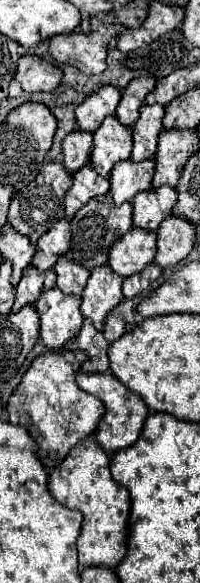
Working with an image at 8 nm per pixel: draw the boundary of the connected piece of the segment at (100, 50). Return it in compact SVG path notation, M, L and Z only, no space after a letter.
M91 17L91 33L67 33L49 39L49 53L55 61L63 65L73 65L81 69L85 75L101 73L107 57L109 39L117 37L123 31L119 25L105 25L97 17Z

